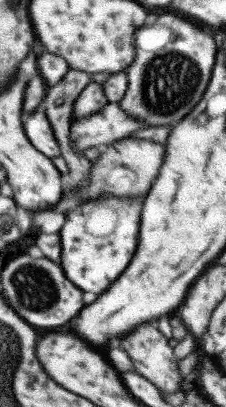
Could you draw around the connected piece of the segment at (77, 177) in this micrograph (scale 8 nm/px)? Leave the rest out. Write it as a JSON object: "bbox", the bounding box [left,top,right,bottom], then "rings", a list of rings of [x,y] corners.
{"bbox":[41,70,149,193],"rings":[[[69,70],[67,76],[58,82],[55,86],[47,88],[45,98],[41,104],[41,109],[47,114],[51,126],[53,126],[53,134],[57,138],[57,144],[61,152],[61,157],[68,163],[67,167],[70,171],[65,177],[65,192],[73,193],[78,187],[85,187],[90,180],[92,164],[84,155],[85,149],[96,146],[101,148],[105,145],[113,144],[124,138],[129,138],[133,132],[137,130],[145,130],[149,128],[149,123],[135,119],[131,115],[127,115],[127,111],[123,111],[119,107],[119,103],[108,103],[101,112],[89,116],[89,118],[73,119],[73,105],[75,99],[81,94],[81,91],[91,82],[87,72],[81,70]]]}

